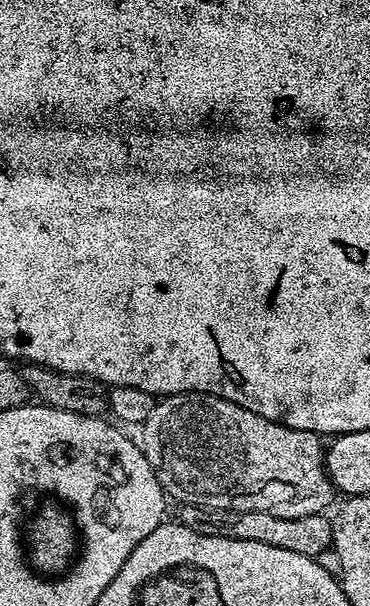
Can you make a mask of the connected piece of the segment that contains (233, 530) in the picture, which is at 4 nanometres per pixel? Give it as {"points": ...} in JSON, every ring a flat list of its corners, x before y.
{"points":[[189,503,183,504,179,510,179,523,186,525,186,529,194,529,194,533,210,537,258,541,262,545,274,545,274,549,290,549,290,553,313,557,332,547,332,519,324,513,306,517,274,517,274,513,265,511,223,511]]}

